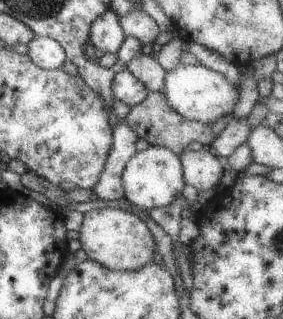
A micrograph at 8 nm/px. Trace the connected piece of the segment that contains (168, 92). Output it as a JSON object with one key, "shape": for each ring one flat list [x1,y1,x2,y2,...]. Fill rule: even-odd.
{"shape":[[178,64,172,71,167,71,164,78,164,95,168,105,184,119,194,120,212,127,214,121,232,116,239,101,240,91,228,82,226,76,200,65]]}

